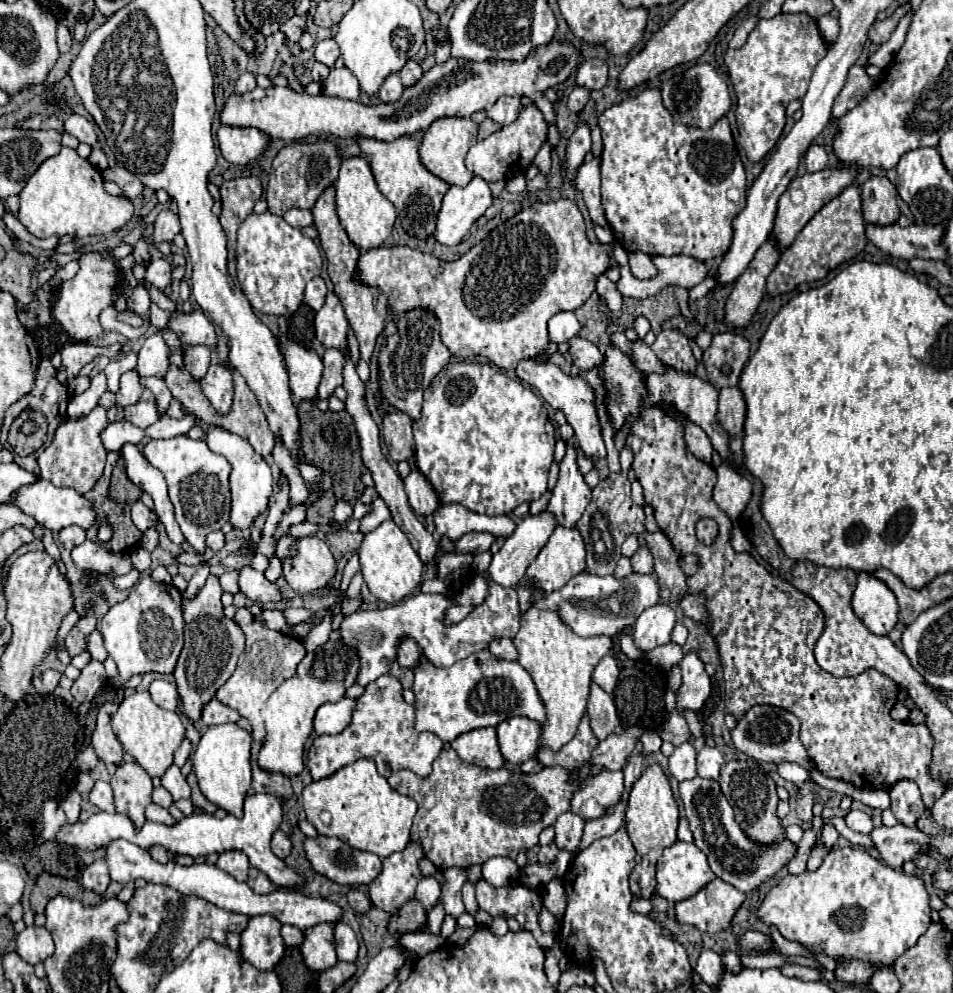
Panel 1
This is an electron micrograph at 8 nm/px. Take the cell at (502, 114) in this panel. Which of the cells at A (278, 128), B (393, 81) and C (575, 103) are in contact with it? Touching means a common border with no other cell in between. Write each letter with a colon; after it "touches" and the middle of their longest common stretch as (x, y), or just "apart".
A: touches (503, 96)
B: apart
C: apart

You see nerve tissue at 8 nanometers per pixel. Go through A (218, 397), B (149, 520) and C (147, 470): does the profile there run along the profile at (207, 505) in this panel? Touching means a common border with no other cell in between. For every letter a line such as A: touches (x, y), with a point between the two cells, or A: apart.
A: apart
B: apart
C: touches (168, 494)

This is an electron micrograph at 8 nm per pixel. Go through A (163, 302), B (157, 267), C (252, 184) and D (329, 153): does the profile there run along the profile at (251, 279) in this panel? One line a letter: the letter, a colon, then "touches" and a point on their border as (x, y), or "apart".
A: apart
B: apart
C: touches (236, 234)
D: touches (274, 214)

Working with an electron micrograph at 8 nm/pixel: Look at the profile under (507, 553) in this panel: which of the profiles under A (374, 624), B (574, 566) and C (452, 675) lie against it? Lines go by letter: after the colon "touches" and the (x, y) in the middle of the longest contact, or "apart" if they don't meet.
A: touches (498, 582)
B: touches (537, 553)
C: apart

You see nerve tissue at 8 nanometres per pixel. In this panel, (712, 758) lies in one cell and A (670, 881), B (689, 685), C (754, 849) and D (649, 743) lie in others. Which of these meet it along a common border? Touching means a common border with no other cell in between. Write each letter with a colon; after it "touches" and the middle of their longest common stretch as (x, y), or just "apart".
A: apart
B: apart
C: touches (706, 778)
D: apart

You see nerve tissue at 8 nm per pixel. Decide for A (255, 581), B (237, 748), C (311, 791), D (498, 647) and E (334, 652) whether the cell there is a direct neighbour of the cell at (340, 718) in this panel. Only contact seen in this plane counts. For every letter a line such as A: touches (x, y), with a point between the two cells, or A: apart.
A: apart
B: apart
C: apart
D: apart
E: touches (319, 706)

